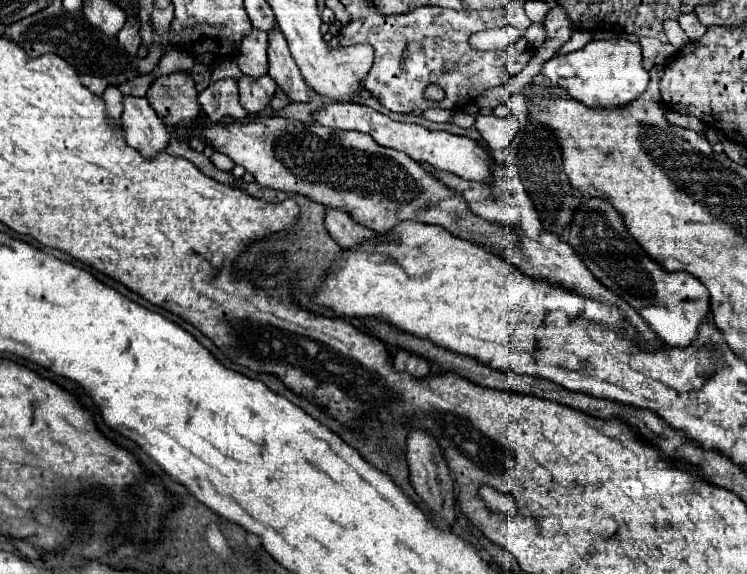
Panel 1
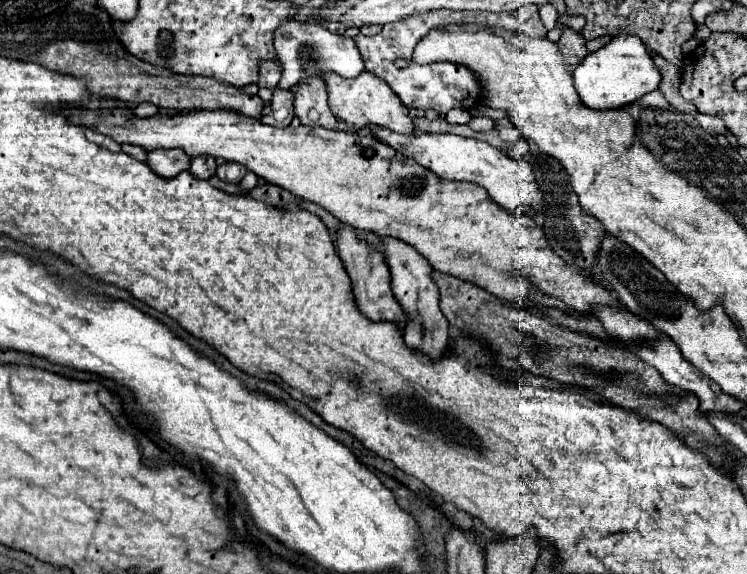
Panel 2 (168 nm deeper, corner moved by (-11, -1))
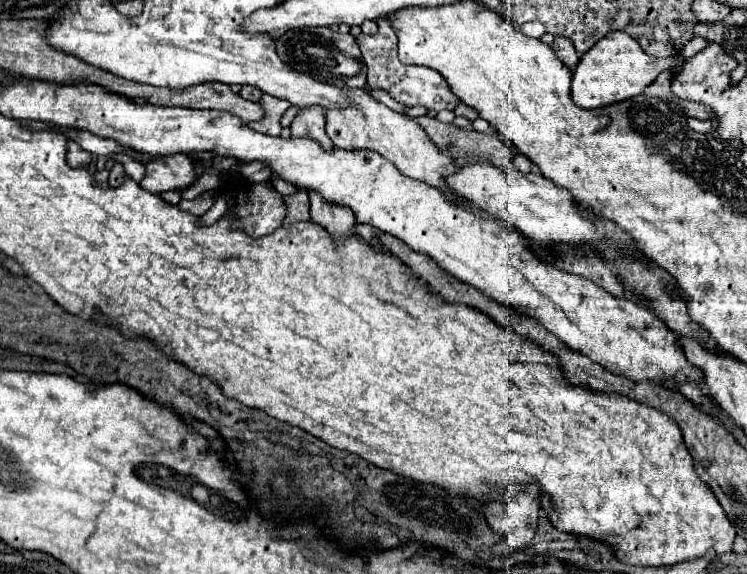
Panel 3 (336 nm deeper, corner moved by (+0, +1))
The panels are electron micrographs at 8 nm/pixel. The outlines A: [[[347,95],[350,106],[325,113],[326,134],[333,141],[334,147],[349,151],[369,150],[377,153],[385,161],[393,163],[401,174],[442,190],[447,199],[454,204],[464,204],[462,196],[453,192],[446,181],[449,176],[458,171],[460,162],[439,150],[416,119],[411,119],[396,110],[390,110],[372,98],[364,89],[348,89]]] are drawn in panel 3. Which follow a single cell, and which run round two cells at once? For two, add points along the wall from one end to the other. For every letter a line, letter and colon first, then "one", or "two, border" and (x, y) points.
A: one

